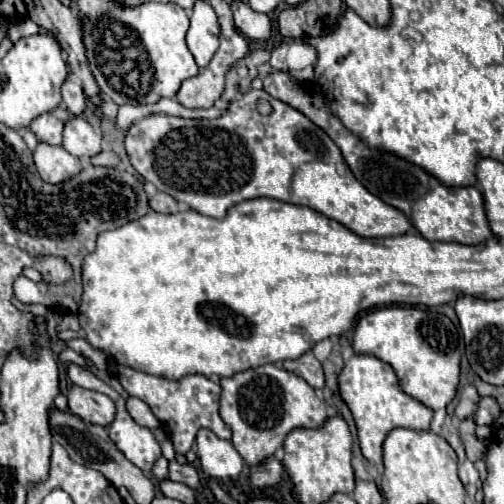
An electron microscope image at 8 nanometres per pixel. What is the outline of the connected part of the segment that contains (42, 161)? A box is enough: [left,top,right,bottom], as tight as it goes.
[33,143,81,183]

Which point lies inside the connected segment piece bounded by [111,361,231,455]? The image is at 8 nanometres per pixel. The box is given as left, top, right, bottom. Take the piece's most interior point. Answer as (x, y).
(185, 406)

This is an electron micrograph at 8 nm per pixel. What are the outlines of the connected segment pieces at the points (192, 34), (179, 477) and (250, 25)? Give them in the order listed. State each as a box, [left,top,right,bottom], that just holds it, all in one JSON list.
[[187,1,219,67],[169,461,203,493],[231,1,271,41]]

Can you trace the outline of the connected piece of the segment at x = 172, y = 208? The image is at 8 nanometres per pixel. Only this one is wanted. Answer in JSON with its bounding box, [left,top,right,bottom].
[149,193,181,213]

